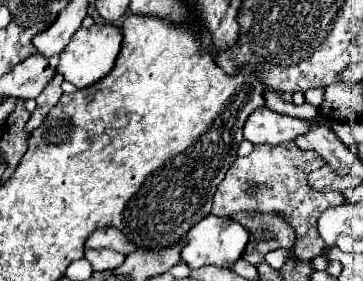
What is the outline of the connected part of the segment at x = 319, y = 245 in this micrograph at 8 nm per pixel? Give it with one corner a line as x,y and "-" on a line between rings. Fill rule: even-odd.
294,141
282,145
256,145
254,151
246,157
238,157
232,169
226,173
222,183
218,185
212,201
214,215
234,215
240,211
258,211
258,213
274,213
280,215
286,223
292,225
296,233
296,241
292,253
300,261
308,261
318,257
326,243
318,235
316,221
322,211
328,207
342,205
346,201
344,193
336,191
314,191
308,187
308,173
322,167
324,161
314,151
302,151

